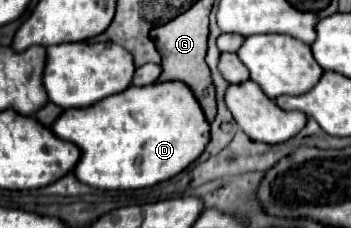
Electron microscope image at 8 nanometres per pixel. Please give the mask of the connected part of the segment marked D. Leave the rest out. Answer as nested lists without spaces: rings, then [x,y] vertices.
[[[185,82],[129,86],[125,92],[107,96],[89,108],[61,112],[61,106],[47,102],[35,118],[43,126],[57,120],[51,126],[55,136],[73,142],[83,152],[75,176],[101,190],[135,190],[169,180],[195,162],[211,138],[207,118]]]

